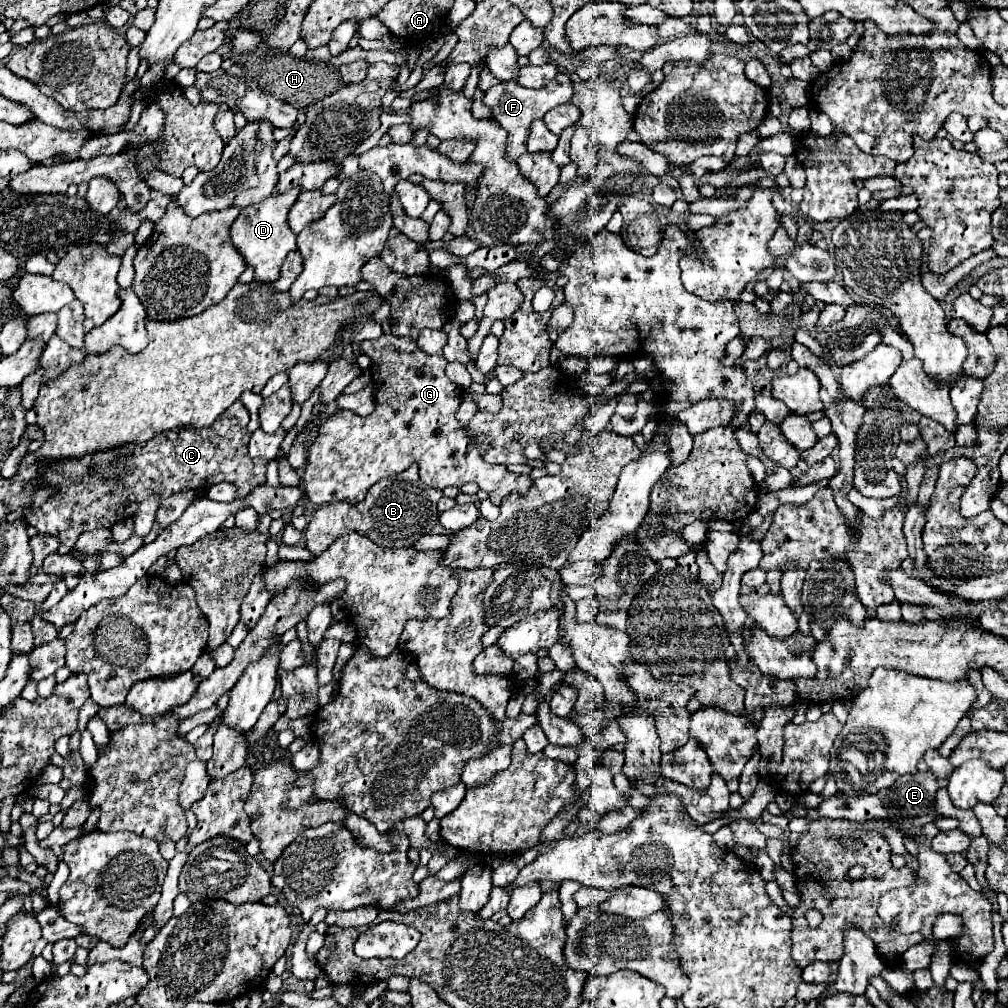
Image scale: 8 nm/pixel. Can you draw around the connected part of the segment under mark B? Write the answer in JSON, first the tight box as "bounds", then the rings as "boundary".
{"bounds":[305,467,443,555],"boundary":[[[409,467],[407,471],[385,477],[377,481],[369,491],[367,497],[361,503],[327,503],[321,505],[309,519],[309,525],[305,529],[305,547],[319,555],[325,551],[337,537],[357,531],[371,541],[375,541],[381,547],[411,547],[415,545],[421,535],[431,533],[431,529],[437,525],[437,501],[443,497],[441,491],[433,487],[425,487],[425,483],[419,479],[417,467]]]}

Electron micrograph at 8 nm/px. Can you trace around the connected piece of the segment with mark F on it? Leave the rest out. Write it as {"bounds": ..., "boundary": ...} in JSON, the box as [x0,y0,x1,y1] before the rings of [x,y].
{"bounds":[483,73,573,161],"boundary":[[[561,73],[541,89],[527,89],[515,81],[503,81],[495,87],[491,87],[489,91],[485,91],[483,105],[491,109],[491,119],[495,119],[509,133],[509,137],[507,137],[507,159],[509,161],[517,161],[523,153],[527,153],[527,135],[529,135],[531,121],[541,119],[553,107],[567,103],[571,99],[571,95],[573,95],[571,79]]]}

